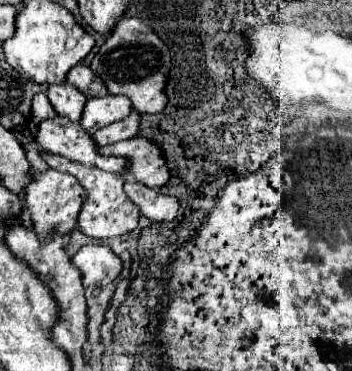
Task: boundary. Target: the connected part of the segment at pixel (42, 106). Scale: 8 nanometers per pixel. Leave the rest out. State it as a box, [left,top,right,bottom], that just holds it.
[32,94,56,122]

